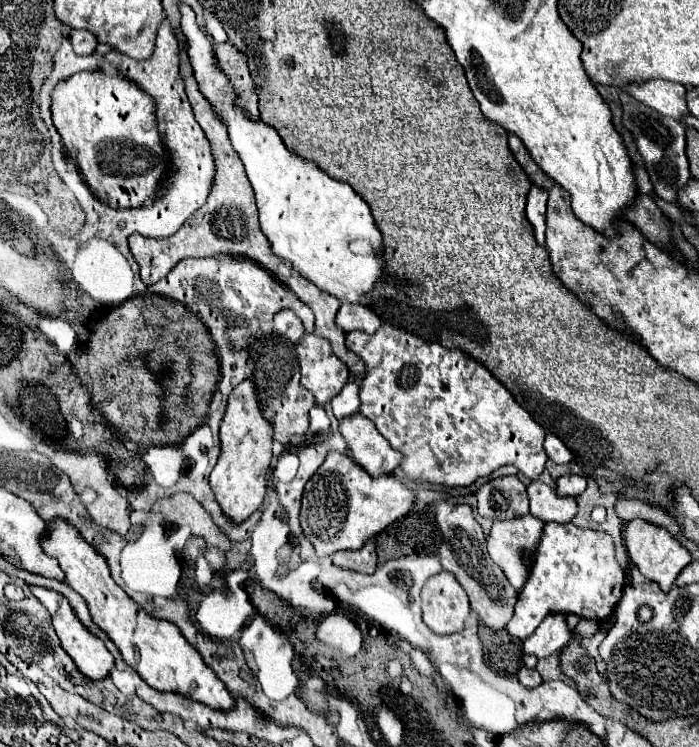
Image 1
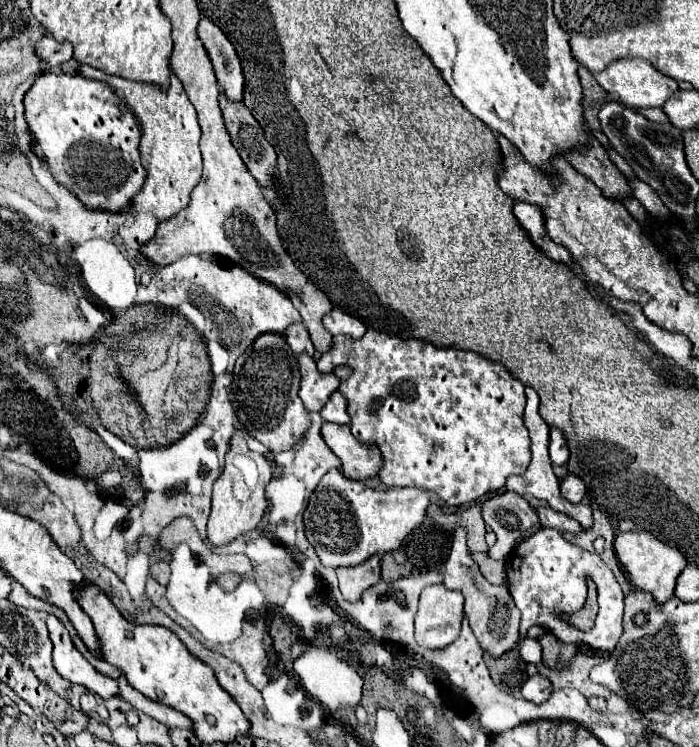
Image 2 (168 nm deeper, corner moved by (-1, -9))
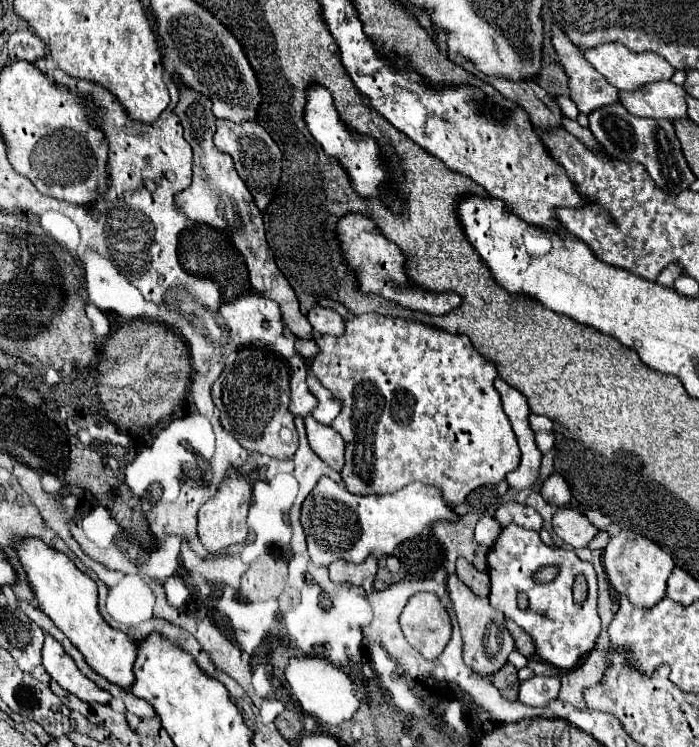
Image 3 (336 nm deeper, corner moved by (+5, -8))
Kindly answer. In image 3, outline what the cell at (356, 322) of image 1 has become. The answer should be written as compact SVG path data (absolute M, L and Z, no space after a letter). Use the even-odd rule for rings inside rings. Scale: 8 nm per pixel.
M313 305L307 313L307 319L309 319L313 331L319 335L325 335L325 333L327 335L341 335L345 331L345 323L343 323L341 315L329 307Z

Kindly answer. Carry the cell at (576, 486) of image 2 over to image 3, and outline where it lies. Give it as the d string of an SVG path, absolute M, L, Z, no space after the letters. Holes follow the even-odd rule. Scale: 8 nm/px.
M553 473L541 483L541 497L551 505L563 507L563 505L569 503L571 491L569 491L565 479L559 473Z

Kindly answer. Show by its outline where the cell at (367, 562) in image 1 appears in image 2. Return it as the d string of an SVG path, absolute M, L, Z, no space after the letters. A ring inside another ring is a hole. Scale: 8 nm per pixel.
M379 554L371 556L367 562L359 566L337 568L337 578L339 578L339 590L343 598L349 602L355 602L363 594L363 590L377 584L377 580L381 578Z

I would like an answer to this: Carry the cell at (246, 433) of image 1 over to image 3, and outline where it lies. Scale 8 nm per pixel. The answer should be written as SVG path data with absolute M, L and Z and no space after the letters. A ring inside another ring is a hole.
M237 469L229 473L229 477L221 483L219 491L199 509L197 513L197 535L207 553L223 551L231 545L239 545L247 539L247 511L251 505L251 485L247 477L243 477Z

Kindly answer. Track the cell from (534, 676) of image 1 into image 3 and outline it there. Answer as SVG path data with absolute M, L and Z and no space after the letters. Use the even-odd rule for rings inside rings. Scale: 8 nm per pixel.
M533 677L521 683L519 701L533 707L545 707L549 701L555 701L559 695L557 677Z

